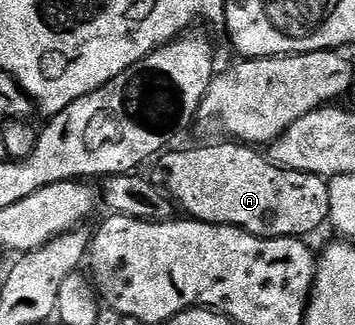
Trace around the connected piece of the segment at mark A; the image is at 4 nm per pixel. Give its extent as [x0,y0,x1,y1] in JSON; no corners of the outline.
[150,140,330,239]

